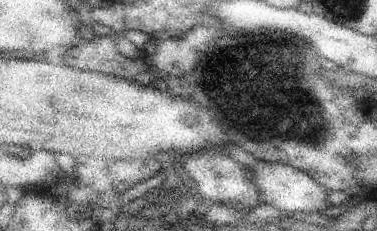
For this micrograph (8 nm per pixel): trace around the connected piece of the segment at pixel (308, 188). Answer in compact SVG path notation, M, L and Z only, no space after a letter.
M259 162L259 167L251 169L255 176L255 186L259 190L259 204L262 202L269 204L279 211L287 213L322 214L336 211L333 204L329 201L329 195L325 188L313 180L311 176L296 170L293 166L281 164L279 162Z

